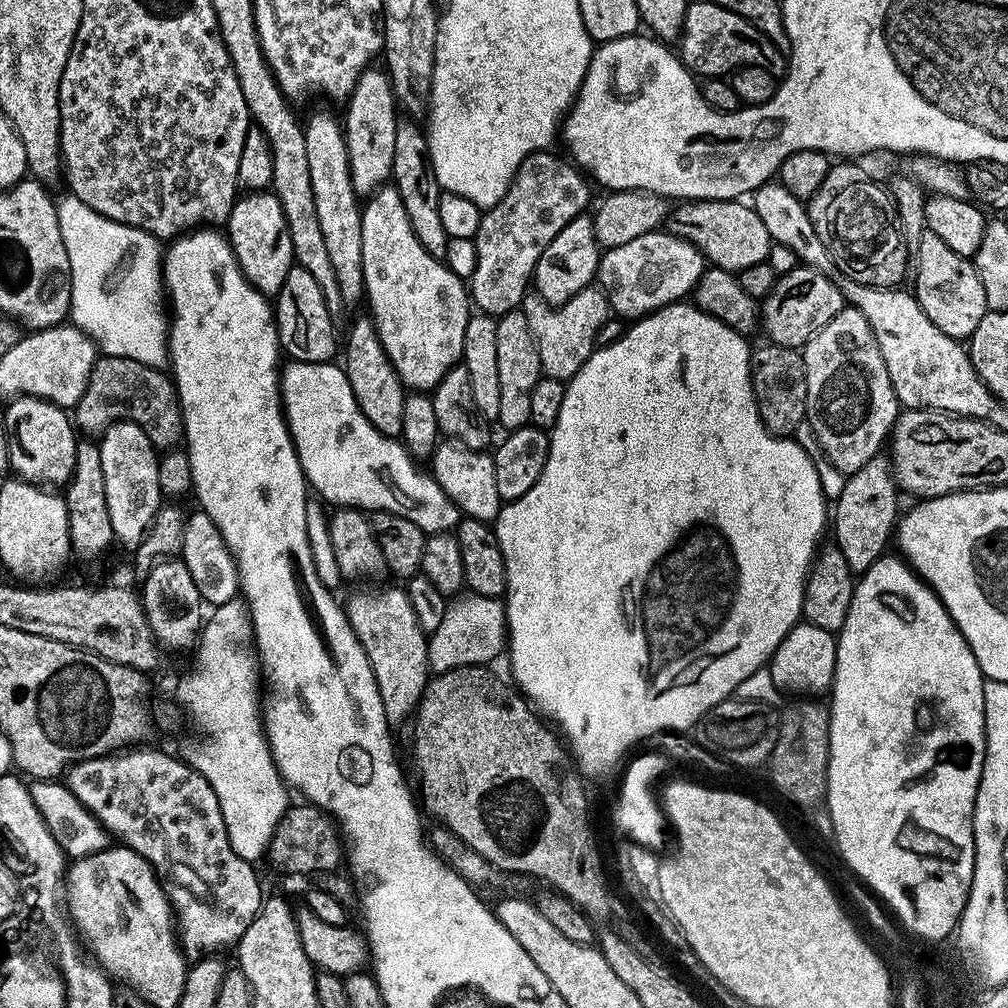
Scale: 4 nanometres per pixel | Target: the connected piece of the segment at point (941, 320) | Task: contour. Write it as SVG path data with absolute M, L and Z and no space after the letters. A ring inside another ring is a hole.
M925 230L914 256L914 276L915 272L914 295L926 318L930 318L930 322L934 322L942 334L958 341L972 336L978 322L989 312L986 290L982 290L982 278L978 278L975 263L969 257L950 250L950 246L946 246L938 234Z

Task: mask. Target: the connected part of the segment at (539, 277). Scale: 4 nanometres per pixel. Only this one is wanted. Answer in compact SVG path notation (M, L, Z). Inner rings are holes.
M585 214L566 222L566 226L562 226L562 231L555 236L554 242L550 242L546 250L542 250L542 258L538 258L534 290L551 304L564 304L597 279L602 249L596 243L592 219L591 215Z

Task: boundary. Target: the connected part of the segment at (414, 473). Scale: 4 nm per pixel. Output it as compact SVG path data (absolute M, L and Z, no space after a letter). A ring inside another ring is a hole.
M289 359L280 374L280 398L284 419L288 422L288 433L292 435L292 445L296 448L304 471L304 479L321 501L330 502L332 506L355 506L372 512L393 512L410 518L410 522L417 524L426 534L447 532L460 523L460 509L442 490L431 471L424 469L423 472L412 453L397 437L382 434L368 421L366 414L362 414L354 398L354 390L350 390L350 382L339 363L315 364Z

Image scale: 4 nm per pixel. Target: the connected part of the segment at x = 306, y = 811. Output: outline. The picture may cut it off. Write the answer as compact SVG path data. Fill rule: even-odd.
M311 802L299 803L293 803L280 821L277 822L266 851L267 859L272 859L281 868L281 873L295 874L301 878L307 878L311 872L332 872L339 864L341 867L342 861L346 856L346 844L342 839L342 833L335 819L323 808L317 808Z

